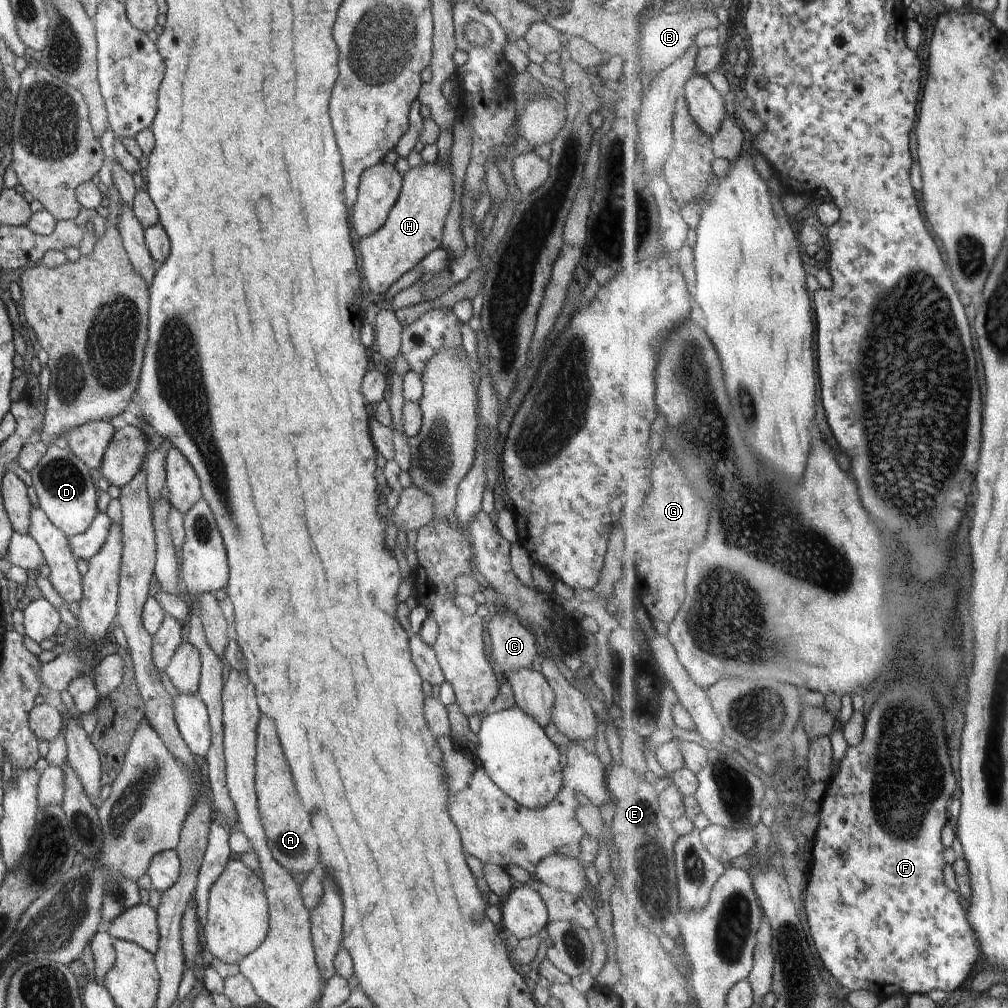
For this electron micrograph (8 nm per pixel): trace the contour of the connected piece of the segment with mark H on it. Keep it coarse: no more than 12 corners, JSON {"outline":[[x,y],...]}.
{"outline":[[451,166],[408,170],[361,272],[382,297],[442,247]]}

